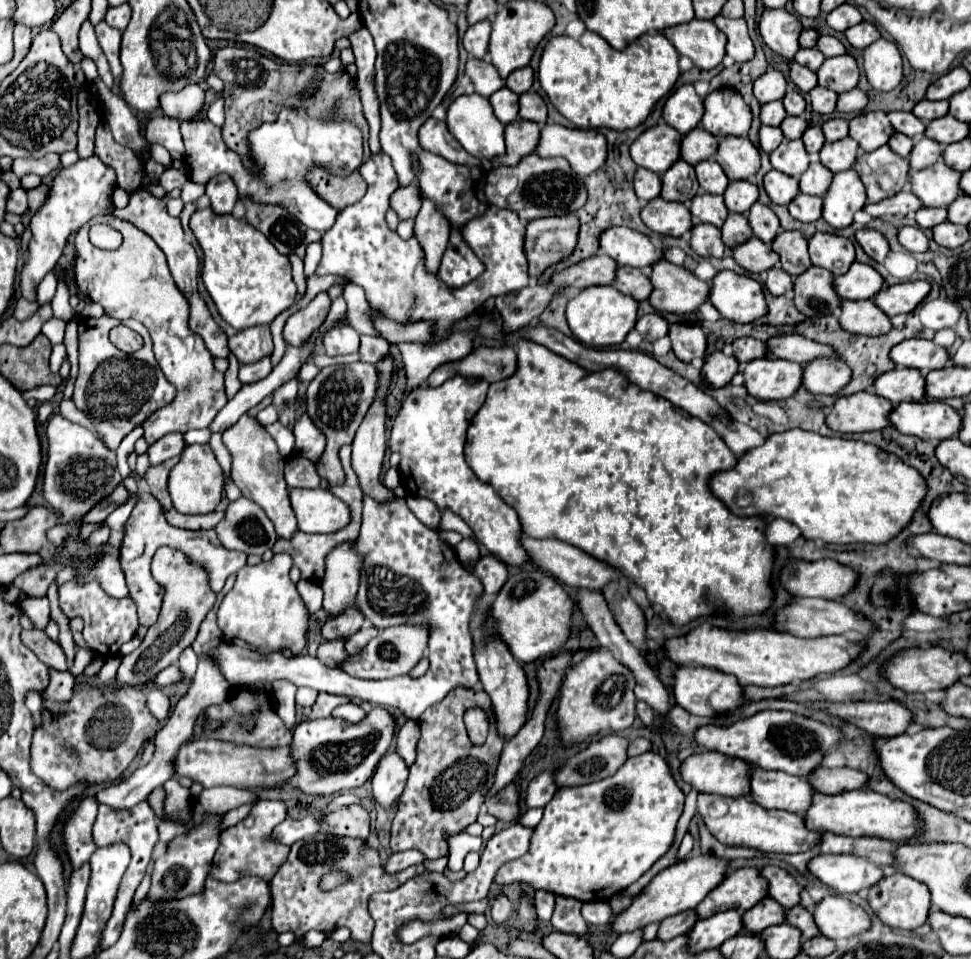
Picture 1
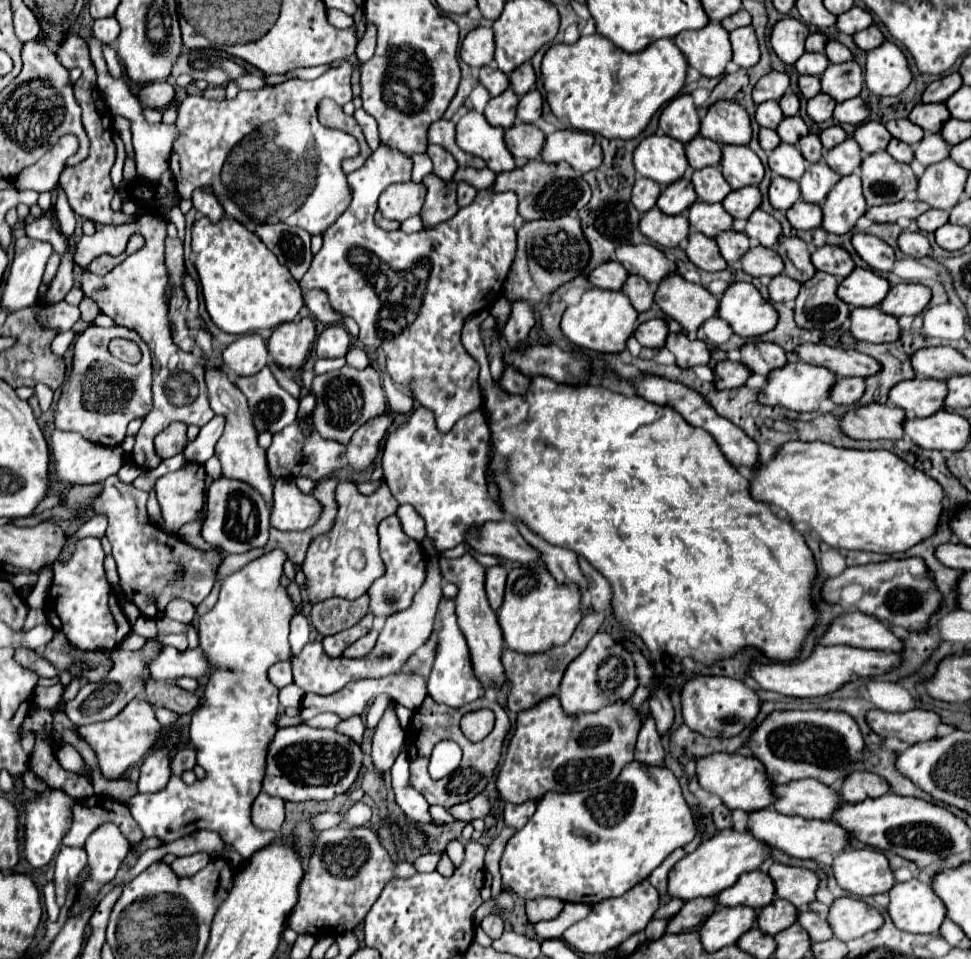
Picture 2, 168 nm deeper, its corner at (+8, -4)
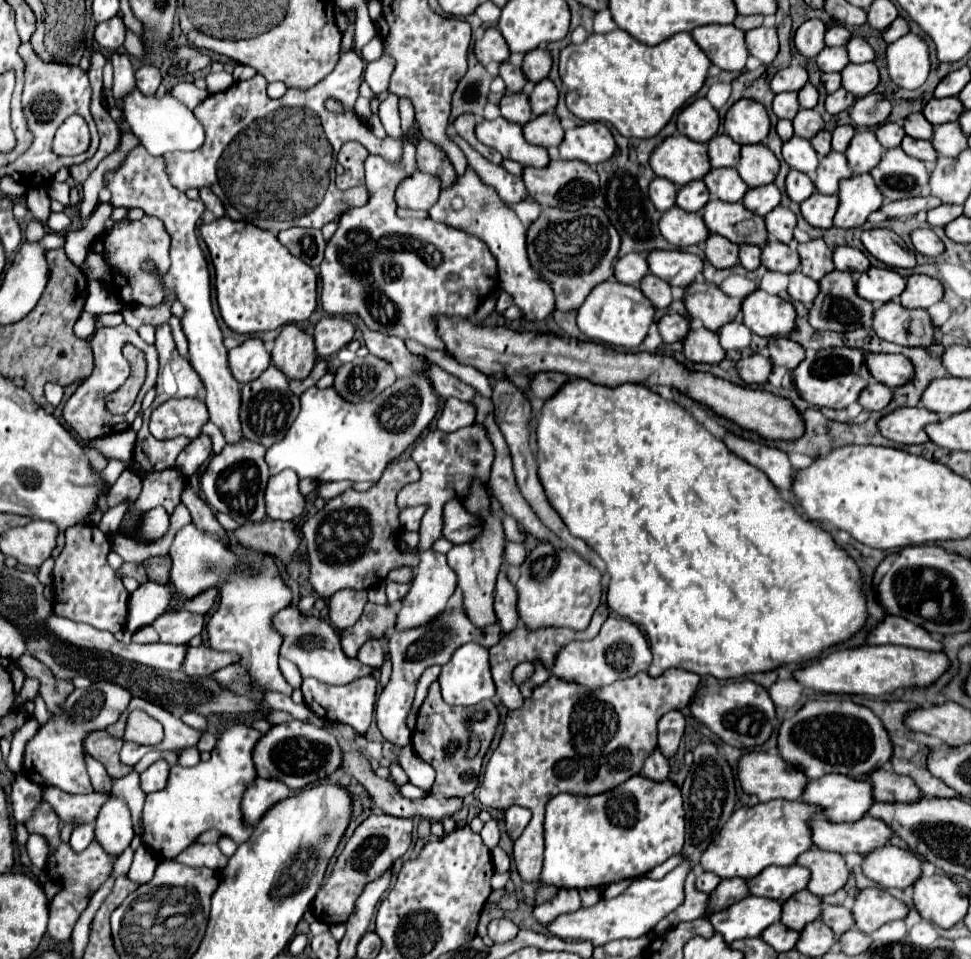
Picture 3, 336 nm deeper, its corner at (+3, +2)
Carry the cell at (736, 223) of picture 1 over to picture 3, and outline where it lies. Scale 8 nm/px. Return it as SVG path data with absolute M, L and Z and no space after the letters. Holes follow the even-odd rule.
M743 244L739 250L739 260L745 270L757 270L761 266L761 248Z

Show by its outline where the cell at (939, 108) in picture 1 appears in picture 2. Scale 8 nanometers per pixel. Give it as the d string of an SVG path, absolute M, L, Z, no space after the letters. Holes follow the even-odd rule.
M918 104L910 112L910 120L930 132L938 132L948 118L950 118L950 112L946 110L944 104Z

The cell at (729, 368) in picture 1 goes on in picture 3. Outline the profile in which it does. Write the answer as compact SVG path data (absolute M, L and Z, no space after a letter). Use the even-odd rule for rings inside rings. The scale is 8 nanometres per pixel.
M751 354L737 362L737 372L747 384L765 384L773 370L773 362L767 356Z

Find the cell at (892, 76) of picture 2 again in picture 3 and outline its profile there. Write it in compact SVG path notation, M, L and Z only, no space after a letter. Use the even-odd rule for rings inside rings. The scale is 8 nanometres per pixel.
M905 34L887 48L887 70L891 80L907 90L919 88L931 70L929 46L917 34Z

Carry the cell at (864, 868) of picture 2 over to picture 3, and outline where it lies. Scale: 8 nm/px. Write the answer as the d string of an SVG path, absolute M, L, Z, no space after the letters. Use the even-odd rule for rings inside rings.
M893 844L881 846L865 856L863 872L881 888L909 888L921 878L923 858Z

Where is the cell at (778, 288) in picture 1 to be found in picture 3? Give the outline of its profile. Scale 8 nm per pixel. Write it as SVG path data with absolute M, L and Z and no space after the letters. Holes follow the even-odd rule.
M799 270L789 274L789 288L787 288L789 296L793 300L799 300L803 304L809 304L809 308L813 306L813 300L817 298L819 292L819 282L815 282L809 276L803 276Z

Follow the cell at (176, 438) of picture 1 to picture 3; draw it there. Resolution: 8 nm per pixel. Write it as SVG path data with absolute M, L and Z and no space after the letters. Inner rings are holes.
M201 398L167 400L153 410L149 430L157 440L169 440L175 436L197 438L207 420L209 412Z

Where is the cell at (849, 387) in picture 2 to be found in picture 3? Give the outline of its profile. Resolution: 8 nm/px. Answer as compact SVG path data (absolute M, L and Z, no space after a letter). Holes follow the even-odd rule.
M871 380L869 386L861 392L859 404L869 412L879 412L891 402L891 398L893 398L893 390L889 386L879 384L877 380Z

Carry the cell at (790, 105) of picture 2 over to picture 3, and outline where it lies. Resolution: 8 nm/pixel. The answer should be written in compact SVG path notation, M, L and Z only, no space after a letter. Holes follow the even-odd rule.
M805 84L799 90L799 102L801 102L801 108L815 108L819 102L819 90L813 84Z

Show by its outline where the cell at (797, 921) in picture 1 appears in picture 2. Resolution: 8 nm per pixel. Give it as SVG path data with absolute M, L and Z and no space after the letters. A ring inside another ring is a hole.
M806 910L806 912L798 912L798 924L810 934L812 942L822 942L822 940L830 940L832 938L832 930L826 924L824 918L820 918L818 914Z

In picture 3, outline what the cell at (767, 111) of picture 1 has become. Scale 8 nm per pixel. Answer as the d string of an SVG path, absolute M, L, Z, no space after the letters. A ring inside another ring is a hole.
M783 92L777 94L773 100L773 110L779 118L793 118L799 112L799 100L797 100L797 92Z

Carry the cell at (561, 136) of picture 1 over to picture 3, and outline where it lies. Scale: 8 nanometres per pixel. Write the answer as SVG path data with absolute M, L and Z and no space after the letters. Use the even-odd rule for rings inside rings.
M589 122L565 132L559 144L563 160L583 160L587 164L599 164L609 160L615 152L615 140L611 130L601 122Z

